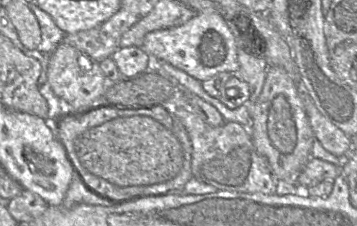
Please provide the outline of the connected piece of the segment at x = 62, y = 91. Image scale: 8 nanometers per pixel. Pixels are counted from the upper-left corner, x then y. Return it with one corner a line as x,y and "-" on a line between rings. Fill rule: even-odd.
64,43
57,45
48,55
47,83
64,103
68,114
75,116
105,104
101,99
109,84
99,66
99,61

